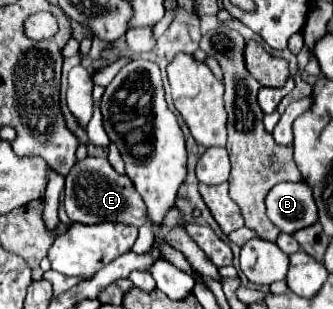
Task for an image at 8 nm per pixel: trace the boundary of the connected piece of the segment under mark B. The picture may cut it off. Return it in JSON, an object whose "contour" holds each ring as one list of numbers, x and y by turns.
{"contour":[[277,183,265,197,267,217,283,233,295,233,317,221,317,207,307,183]]}

